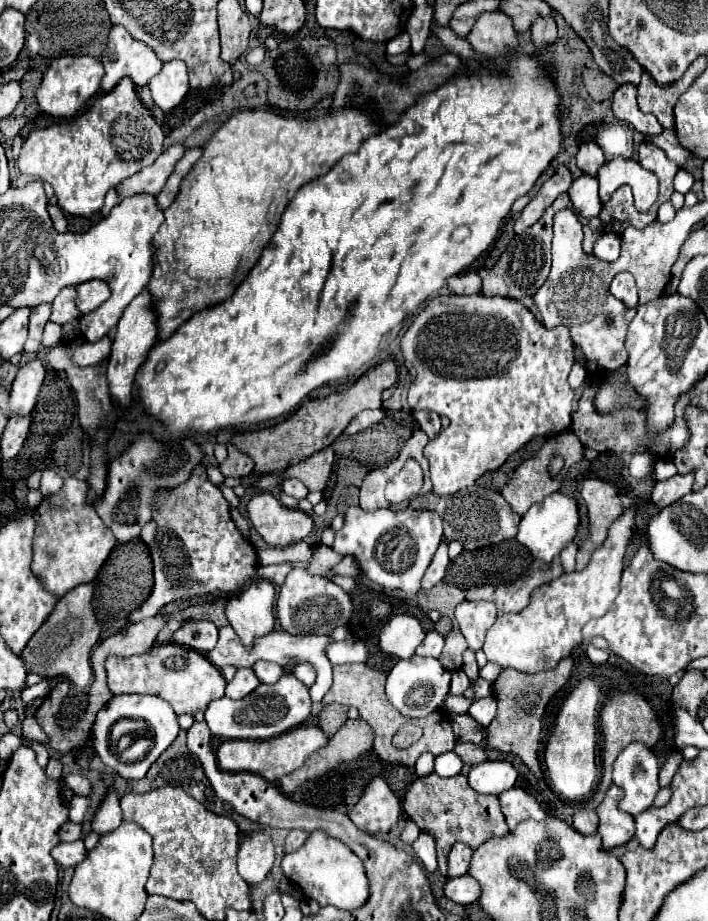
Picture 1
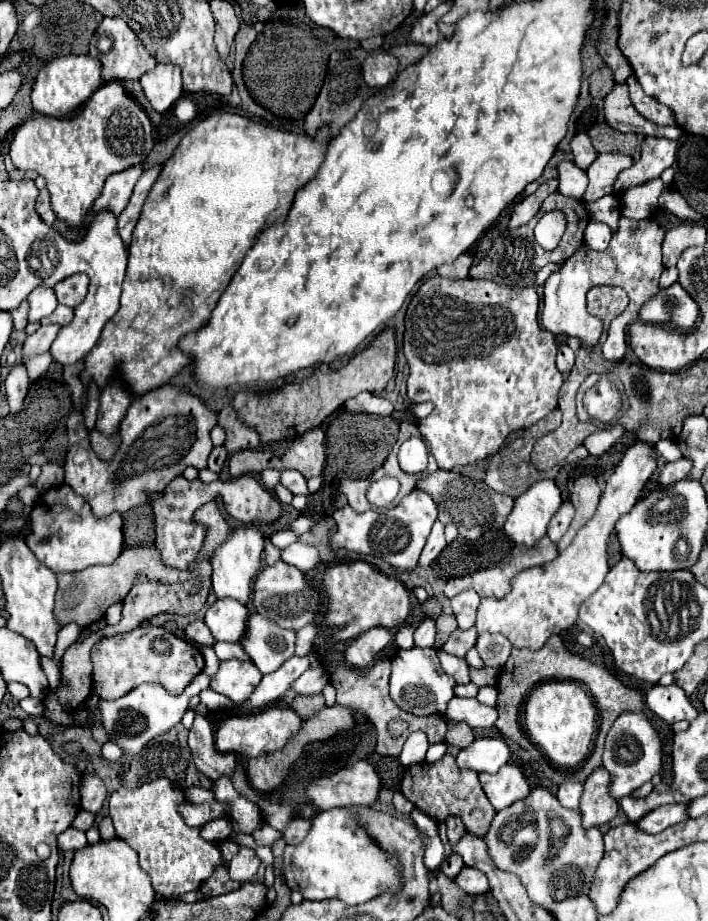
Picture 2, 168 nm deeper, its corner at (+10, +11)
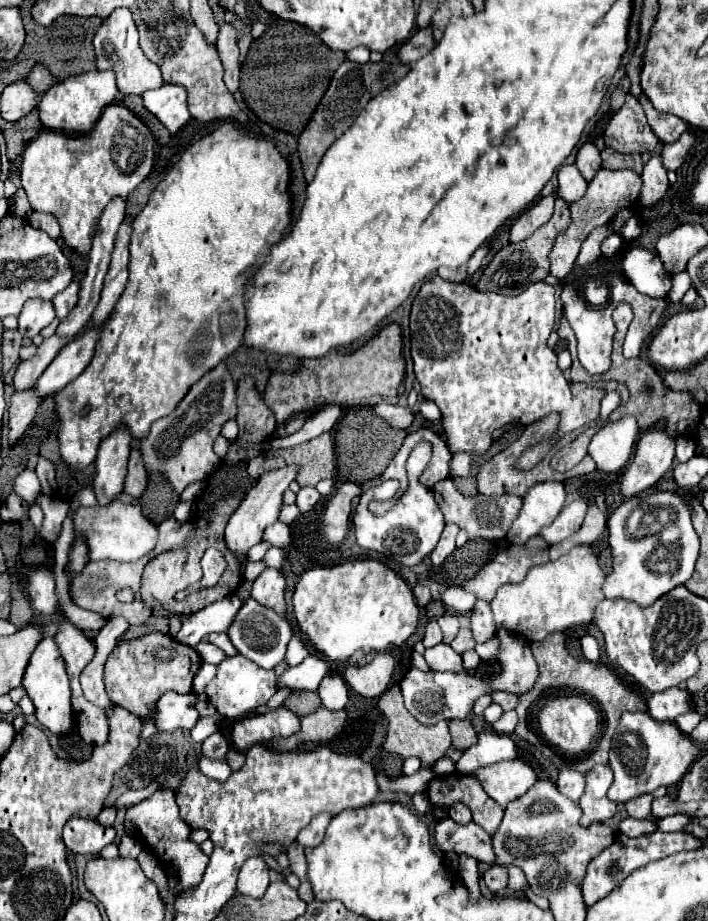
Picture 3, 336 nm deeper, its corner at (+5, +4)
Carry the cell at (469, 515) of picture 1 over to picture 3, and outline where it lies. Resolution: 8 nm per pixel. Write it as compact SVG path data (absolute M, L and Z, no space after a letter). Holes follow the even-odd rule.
M446 478L442 482L438 482L434 488L434 498L440 504L446 522L450 524L458 524L460 528L464 528L468 532L468 540L490 540L490 542L502 542L506 538L506 532L510 528L510 524L518 518L520 508L522 508L522 498L506 494L506 496L498 496L498 498L488 498L482 494L476 496L464 496L456 484Z

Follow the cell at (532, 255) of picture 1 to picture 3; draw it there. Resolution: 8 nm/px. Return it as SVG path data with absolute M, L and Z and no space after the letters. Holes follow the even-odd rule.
M558 196L556 198L556 210L554 210L554 216L550 218L550 222L546 222L542 228L538 228L530 238L526 238L518 244L508 244L506 248L502 248L492 258L488 268L484 270L478 288L488 290L488 292L496 292L496 294L516 296L516 294L524 292L530 284L534 284L538 280L546 280L546 276L550 274L550 248L554 246L556 236L562 234L570 226L570 220L572 220L570 204Z

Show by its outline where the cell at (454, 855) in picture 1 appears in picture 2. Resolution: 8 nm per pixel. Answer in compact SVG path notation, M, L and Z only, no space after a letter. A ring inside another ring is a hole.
M447 817L447 839L449 841L457 841L457 837L461 837L461 833L465 833L465 825L461 821L461 817Z

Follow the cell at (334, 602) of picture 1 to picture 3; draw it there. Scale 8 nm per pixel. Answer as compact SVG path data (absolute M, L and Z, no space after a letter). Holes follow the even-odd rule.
M266 568L252 584L252 598L266 606L272 608L274 612L280 612L280 616L286 616L286 580L280 570L276 568Z

